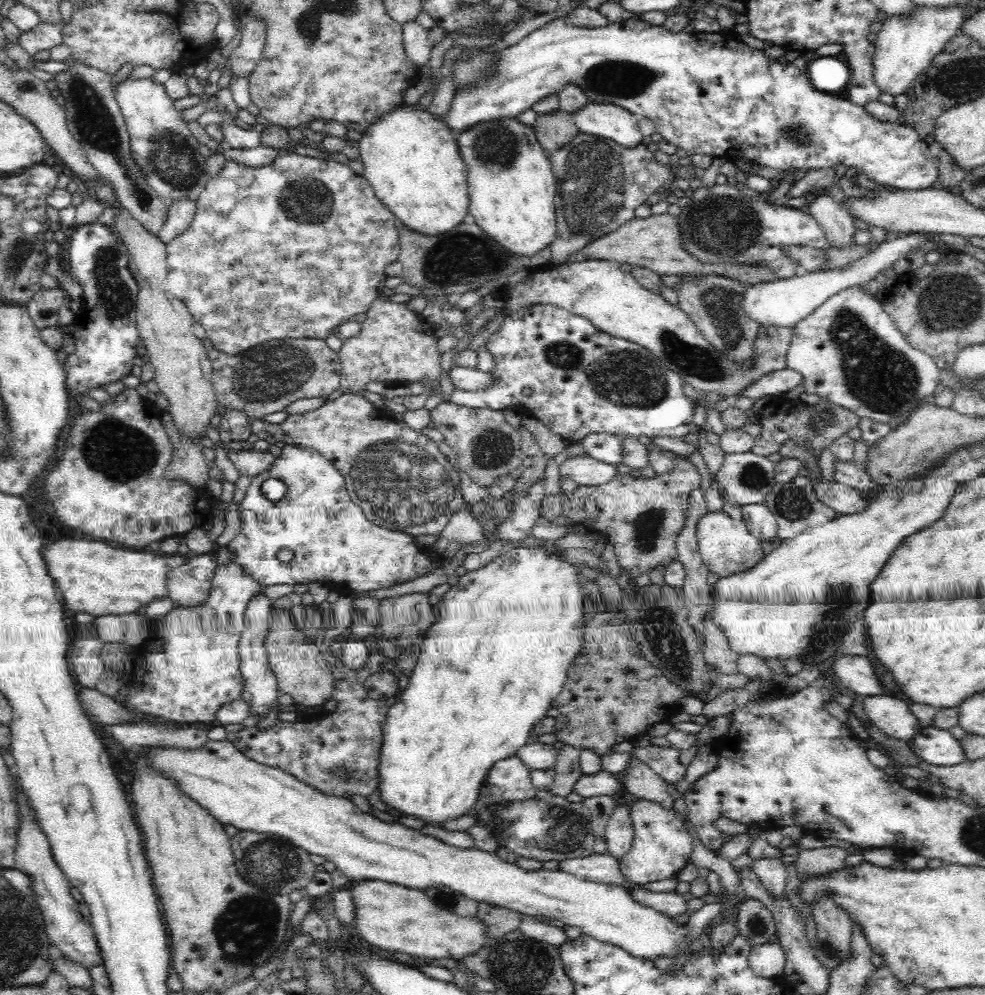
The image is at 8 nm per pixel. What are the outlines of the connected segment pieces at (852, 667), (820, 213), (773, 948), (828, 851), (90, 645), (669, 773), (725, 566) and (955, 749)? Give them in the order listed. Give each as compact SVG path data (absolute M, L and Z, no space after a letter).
M839 653L828 659L831 661L830 668L833 670L837 682L846 688L866 697L883 694L872 662L867 657Z
M809 193L806 196L808 199L805 209L810 211L810 215L819 223L828 243L832 247L848 247L854 244L852 236L856 228L848 212L843 210L829 194Z
M777 941L757 946L751 950L749 965L756 976L772 979L783 974L785 952Z
M828 846L828 848L816 848L814 850L802 849L798 851L795 865L799 878L807 876L824 876L828 872L834 872L844 868L845 860L850 854L844 848Z
M98 638L76 640L70 650L70 666L80 686L94 688L106 671L101 658L103 642Z
M650 745L647 748L634 748L631 754L652 768L666 783L678 783L686 775L687 768L680 762L680 752L674 748Z
M723 510L704 512L696 522L695 535L698 539L698 552L704 564L709 572L714 572L721 578L747 571L765 556L761 541L752 536L745 522L733 519Z
M930 725L910 740L910 749L919 762L931 766L948 767L964 761L964 750L949 731Z

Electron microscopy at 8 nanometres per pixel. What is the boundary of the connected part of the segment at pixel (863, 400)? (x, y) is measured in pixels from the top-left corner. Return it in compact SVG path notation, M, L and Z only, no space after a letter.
M861 286L842 290L828 298L824 304L814 309L804 320L795 324L791 343L786 352L787 368L802 375L802 382L792 388L790 396L815 394L820 400L828 401L856 413L860 419L868 418L877 422L900 424L912 414L926 396L933 394L940 384L941 370L928 353L916 349L904 339L890 315L881 307L876 296L869 296Z

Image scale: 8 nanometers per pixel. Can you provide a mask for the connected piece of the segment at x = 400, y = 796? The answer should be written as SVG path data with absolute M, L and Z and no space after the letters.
M538 547L515 548L494 558L486 566L465 573L442 598L433 602L433 607L435 623L429 627L424 636L421 653L412 676L409 676L408 686L400 695L400 701L389 709L383 724L383 742L377 767L380 777L378 791L379 799L387 806L386 811L394 816L413 816L423 821L423 827L444 828L444 824L448 821L473 813L481 785L496 762L516 755L520 748L533 740L531 733L534 724L547 717L547 710L552 707L552 702L561 691L562 684L566 680L566 672L580 650L586 604L578 582L578 567L568 563L568 560L564 562L554 552Z

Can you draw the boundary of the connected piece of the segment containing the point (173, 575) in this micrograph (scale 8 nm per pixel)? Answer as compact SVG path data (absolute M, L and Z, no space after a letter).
M214 553L196 555L168 572L167 590L175 606L198 606L204 604L210 592L212 576L216 568Z

